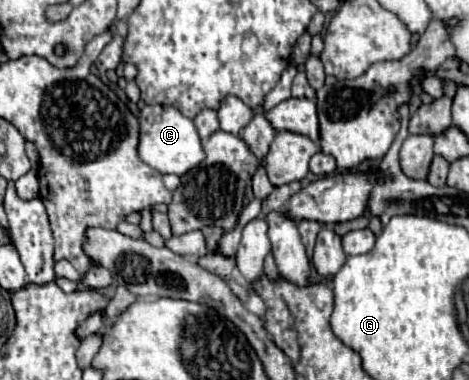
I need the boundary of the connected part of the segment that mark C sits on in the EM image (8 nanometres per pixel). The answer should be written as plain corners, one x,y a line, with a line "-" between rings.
145,105
139,115
139,157
161,173
183,175
205,159
197,129
191,119
187,119
179,109
169,105

